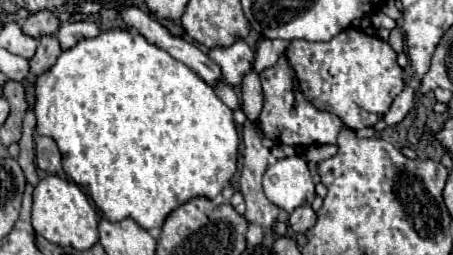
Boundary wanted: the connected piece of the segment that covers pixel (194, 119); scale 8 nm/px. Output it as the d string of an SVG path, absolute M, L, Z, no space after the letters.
M111 29L103 31L96 38L86 38L82 42L78 42L74 48L62 52L58 56L58 62L54 64L54 68L50 68L46 74L42 74L36 82L36 106L34 106L36 118L38 118L38 126L36 132L50 136L56 140L58 150L62 154L62 168L64 172L80 186L84 188L96 208L110 220L110 222L120 222L124 218L132 218L138 226L150 230L150 228L160 228L164 224L164 218L180 204L188 202L190 198L196 196L206 196L210 200L214 200L222 188L230 182L230 178L236 174L236 162L238 162L238 146L240 146L240 138L238 138L238 130L236 124L232 120L232 110L222 104L222 100L216 96L214 88L210 88L192 68L188 68L186 64L174 60L168 52L164 52L162 48L150 44L140 32L135 29Z

